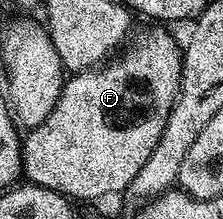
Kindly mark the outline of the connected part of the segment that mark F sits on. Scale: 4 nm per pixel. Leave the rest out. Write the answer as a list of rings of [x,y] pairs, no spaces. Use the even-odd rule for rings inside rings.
[[[148,27],[152,28],[145,32],[137,31],[131,37],[130,43],[123,49],[124,56],[117,55],[103,66],[87,68],[85,72],[69,75],[65,79],[64,89],[60,91],[58,102],[54,110],[50,110],[46,122],[27,129],[20,145],[20,167],[27,183],[49,188],[73,201],[81,202],[100,200],[115,192],[123,193],[130,182],[134,182],[134,174],[146,166],[150,150],[154,150],[154,146],[158,146],[158,138],[162,138],[166,118],[180,92],[184,61],[181,45],[176,45],[175,38],[164,29],[167,27]]]

